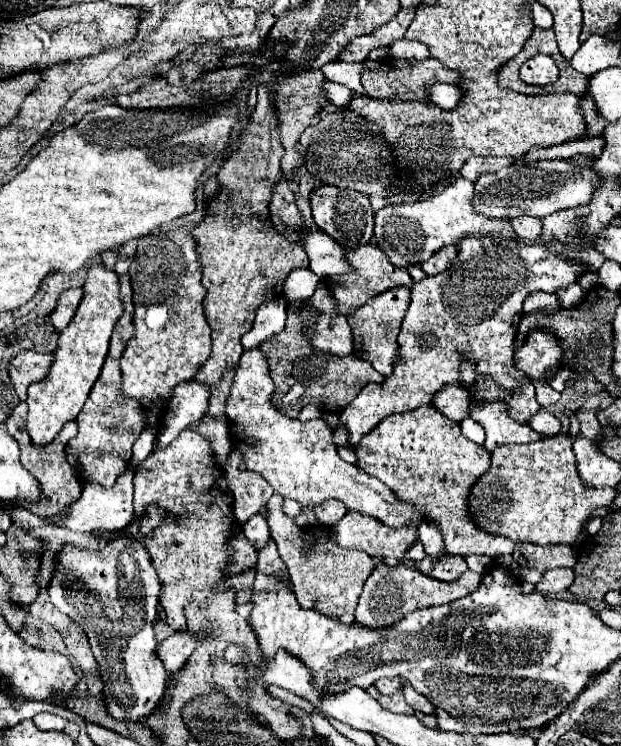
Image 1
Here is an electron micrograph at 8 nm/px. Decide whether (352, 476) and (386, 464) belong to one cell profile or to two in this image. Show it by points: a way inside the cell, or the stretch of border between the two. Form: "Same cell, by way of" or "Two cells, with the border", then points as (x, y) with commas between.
Two cells, with the border (356, 465), (363, 472), (369, 474), (369, 476), (374, 476), (383, 484), (386, 484), (394, 492), (394, 495), (399, 497), (399, 500), (404, 500)

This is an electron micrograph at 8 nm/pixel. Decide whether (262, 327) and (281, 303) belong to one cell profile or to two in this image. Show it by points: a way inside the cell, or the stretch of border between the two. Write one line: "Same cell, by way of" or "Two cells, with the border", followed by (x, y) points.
Same cell, by way of (263, 327)

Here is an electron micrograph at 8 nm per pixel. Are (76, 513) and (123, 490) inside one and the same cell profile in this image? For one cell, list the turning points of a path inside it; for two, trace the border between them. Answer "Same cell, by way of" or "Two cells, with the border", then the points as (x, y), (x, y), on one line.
Same cell, by way of (100, 504)

